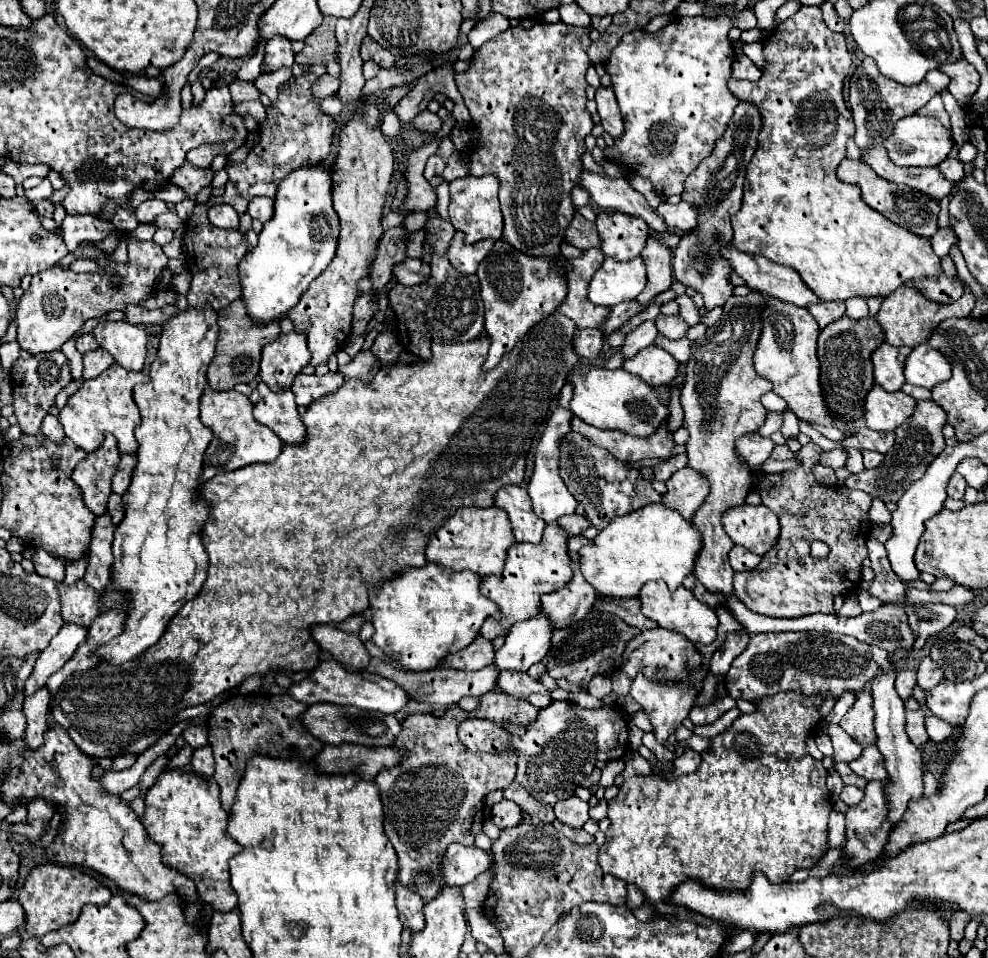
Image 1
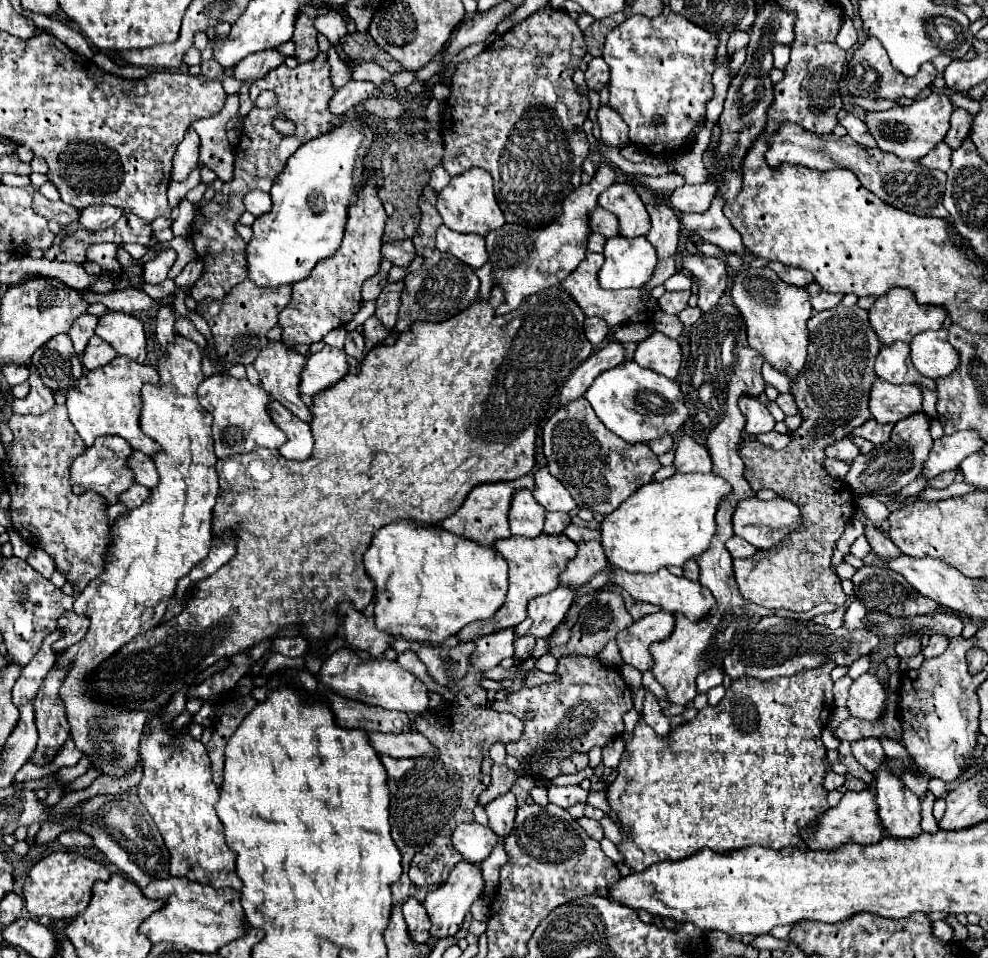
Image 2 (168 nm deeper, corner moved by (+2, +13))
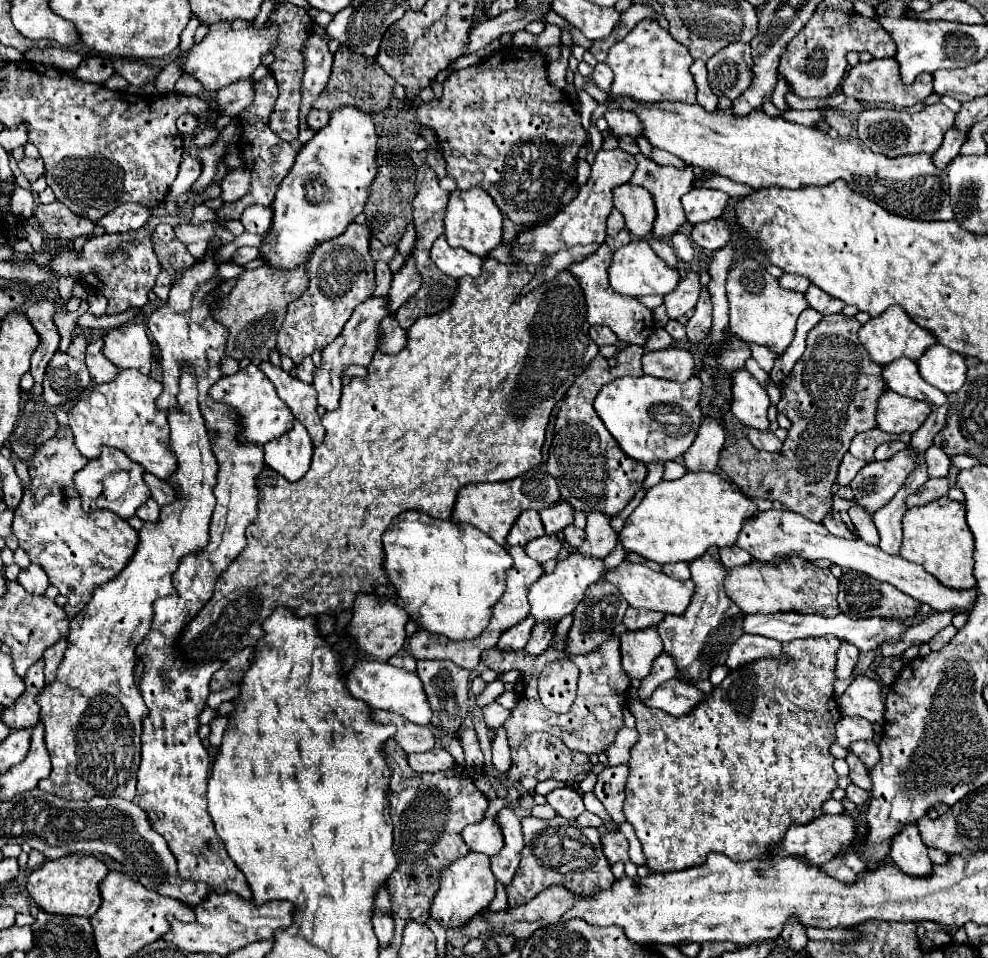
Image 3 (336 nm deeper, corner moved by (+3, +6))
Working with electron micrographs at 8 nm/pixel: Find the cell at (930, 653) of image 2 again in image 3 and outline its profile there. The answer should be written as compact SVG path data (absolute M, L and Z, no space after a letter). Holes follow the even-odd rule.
M948 625L946 629L942 629L940 633L936 633L934 637L932 637L932 641L928 641L928 645L930 645L930 649L932 651L938 651L938 649L942 649L954 635L958 633L958 629L954 627L954 625Z

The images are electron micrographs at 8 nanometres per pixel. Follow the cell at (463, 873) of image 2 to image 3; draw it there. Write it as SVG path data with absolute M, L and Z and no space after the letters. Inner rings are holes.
M468 853L456 859L452 865L444 867L440 877L440 889L434 897L430 915L436 921L440 921L444 929L458 929L472 915L480 913L490 905L490 901L494 899L494 885L496 885L496 879L490 871L490 857L484 857L482 853Z

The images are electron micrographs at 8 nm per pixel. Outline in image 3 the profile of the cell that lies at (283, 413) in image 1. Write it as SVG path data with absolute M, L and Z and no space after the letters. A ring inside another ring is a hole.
M294 421L290 433L284 433L282 437L264 445L266 465L292 483L302 479L308 471L312 451L314 447L308 439L308 431L298 421Z

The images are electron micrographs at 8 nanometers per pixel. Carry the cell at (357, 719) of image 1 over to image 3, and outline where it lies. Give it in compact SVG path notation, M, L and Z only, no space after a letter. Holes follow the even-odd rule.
M376 711L374 713L378 721L382 723L394 723L398 725L398 733L394 739L406 753L424 753L430 751L436 745L436 735L430 727L416 725L408 721L406 717L400 717L398 713L388 713L388 711Z

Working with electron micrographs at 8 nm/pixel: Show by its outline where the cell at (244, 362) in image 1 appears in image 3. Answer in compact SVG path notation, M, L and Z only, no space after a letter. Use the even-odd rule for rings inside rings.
M306 265L296 269L246 269L230 295L212 307L216 321L228 327L228 345L226 353L234 359L250 357L252 361L270 361L270 351L276 349L276 333L282 327L286 317L288 303L296 301L308 289L308 271Z

